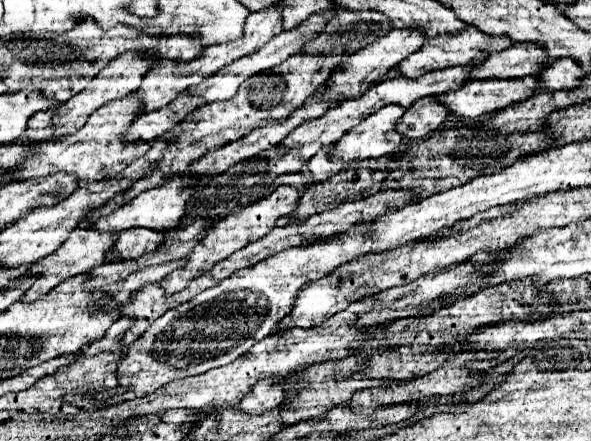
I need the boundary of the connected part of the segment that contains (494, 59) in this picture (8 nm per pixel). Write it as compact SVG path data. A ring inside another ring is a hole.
M516 43L514 47L502 51L500 55L490 55L486 61L478 63L470 77L472 79L512 79L538 75L540 67L548 63L548 55L534 43Z

